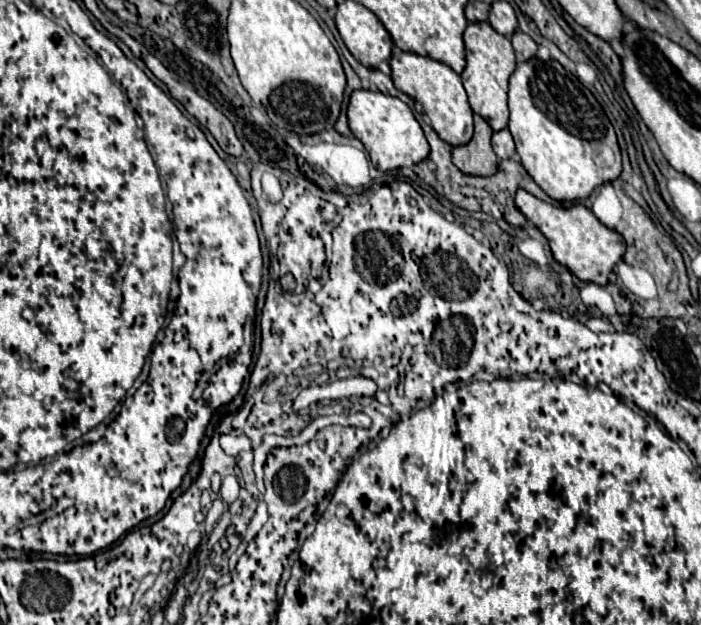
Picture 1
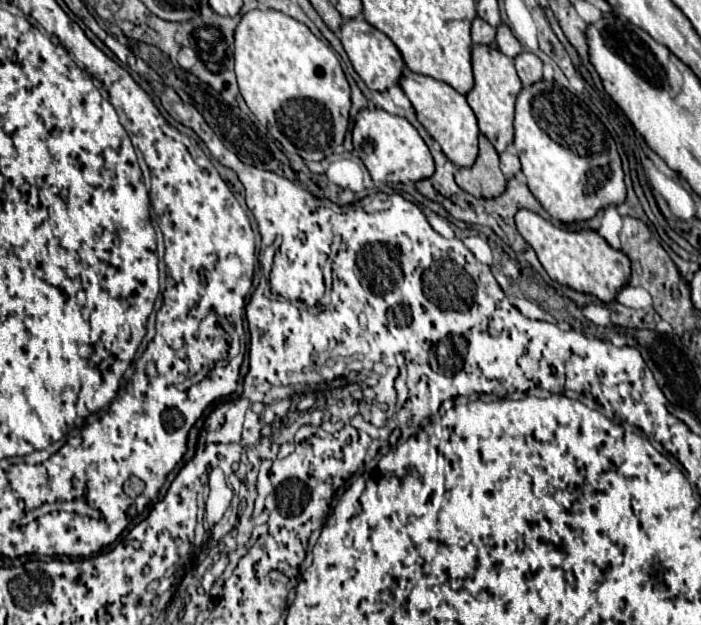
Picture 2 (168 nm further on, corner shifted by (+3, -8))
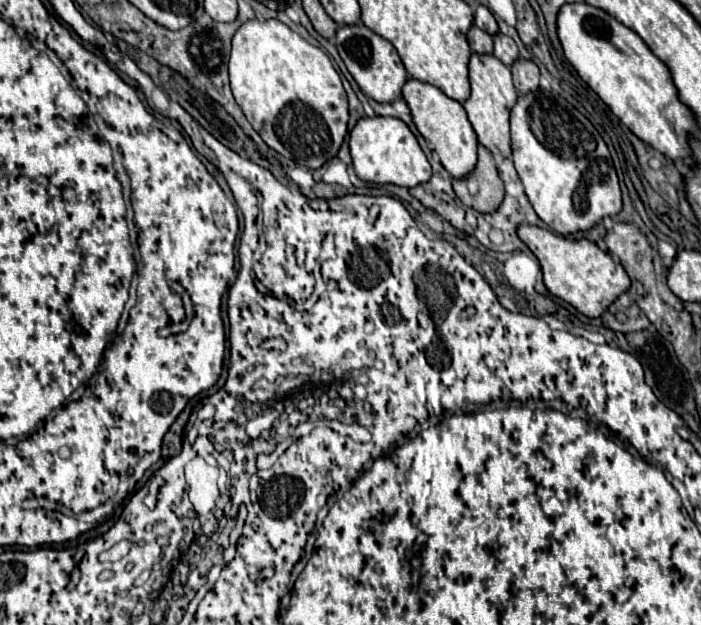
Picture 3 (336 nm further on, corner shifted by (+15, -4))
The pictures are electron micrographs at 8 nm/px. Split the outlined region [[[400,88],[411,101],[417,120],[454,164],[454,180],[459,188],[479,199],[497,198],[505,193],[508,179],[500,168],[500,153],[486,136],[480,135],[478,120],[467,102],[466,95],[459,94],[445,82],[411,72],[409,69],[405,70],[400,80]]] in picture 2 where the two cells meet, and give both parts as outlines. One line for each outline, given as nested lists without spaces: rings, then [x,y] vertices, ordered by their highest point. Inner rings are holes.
[[[406,69],[401,80],[402,93],[411,101],[417,120],[427,130],[431,138],[438,142],[445,156],[454,164],[455,169],[470,168],[477,161],[479,154],[480,128],[478,120],[466,95],[459,94],[455,88],[431,78]]]
[[[480,135],[477,161],[470,168],[455,169],[454,180],[475,198],[497,198],[505,193],[508,179],[500,168],[500,153],[486,136]]]

